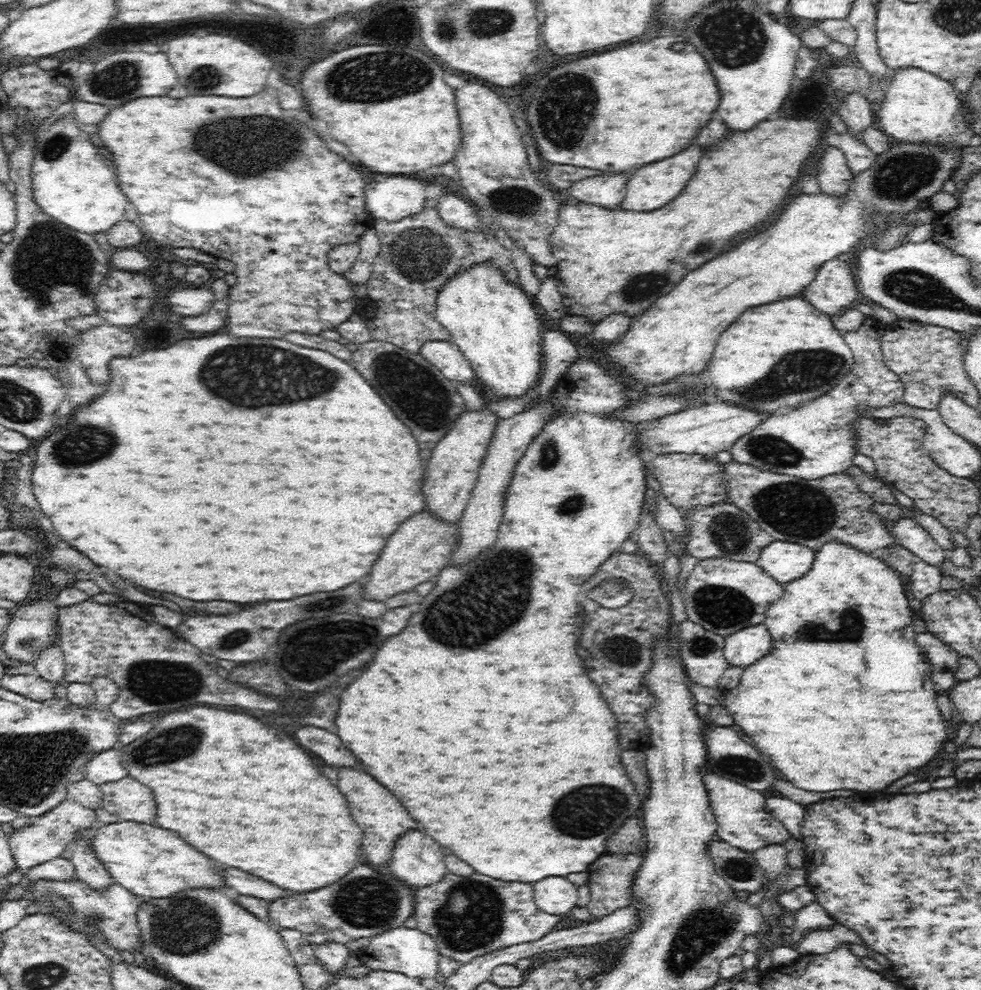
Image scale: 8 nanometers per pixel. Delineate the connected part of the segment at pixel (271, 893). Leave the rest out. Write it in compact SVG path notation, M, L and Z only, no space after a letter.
M224 868L224 884L238 890L240 894L258 896L258 898L270 902L286 894L284 888L278 888L278 886L274 886L274 884L270 884L258 876L252 876L244 870L238 870L238 868Z

